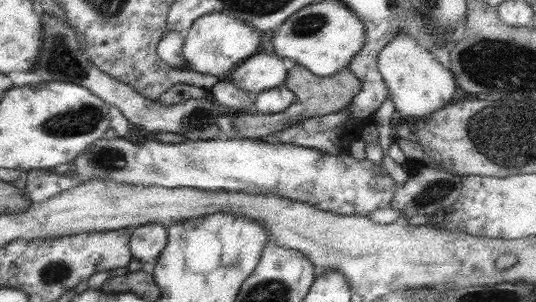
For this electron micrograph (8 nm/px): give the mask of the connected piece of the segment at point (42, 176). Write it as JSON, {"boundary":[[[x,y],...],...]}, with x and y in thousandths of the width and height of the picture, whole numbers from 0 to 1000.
{"boundary":[[[52,566],[49,579],[49,619],[41,626],[45,646],[60,672],[78,672],[101,646],[112,646],[116,632],[131,626],[146,599],[138,586],[123,579],[93,579],[90,566]]]}

